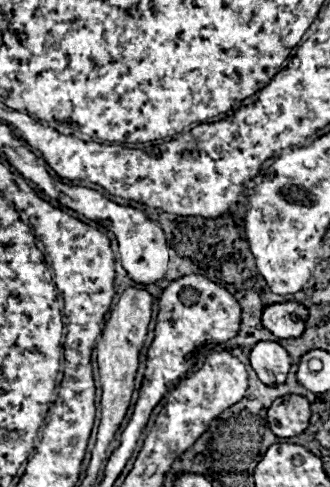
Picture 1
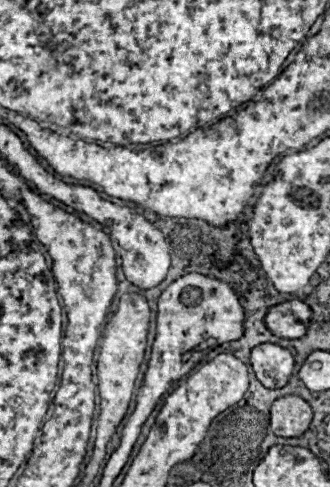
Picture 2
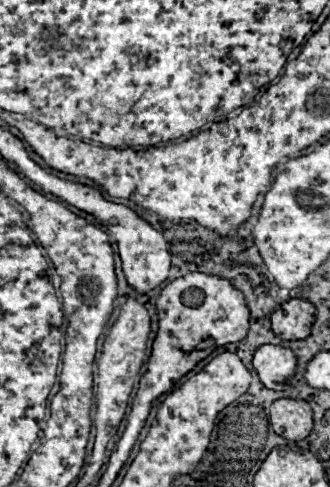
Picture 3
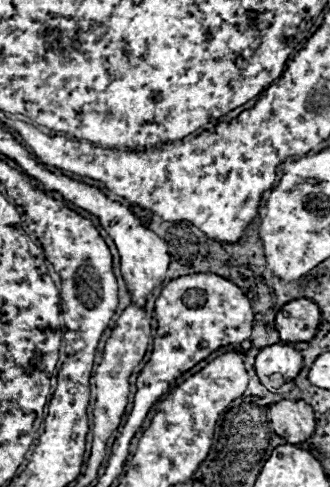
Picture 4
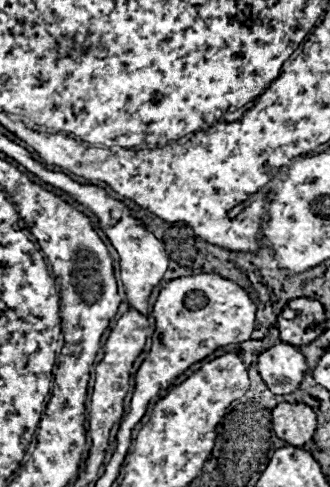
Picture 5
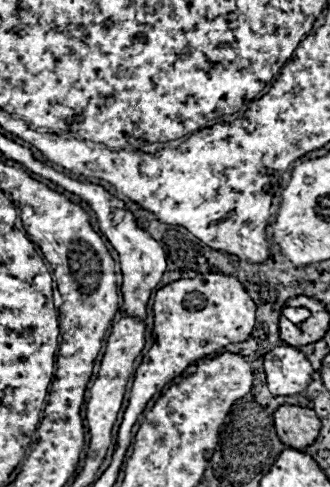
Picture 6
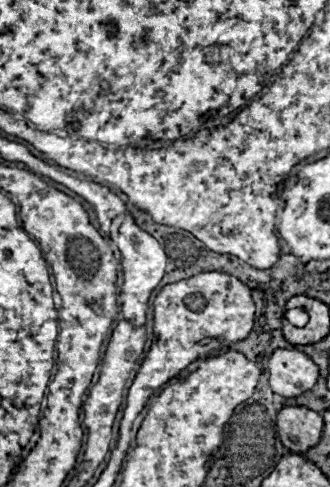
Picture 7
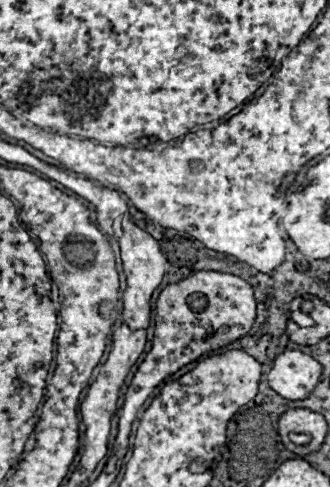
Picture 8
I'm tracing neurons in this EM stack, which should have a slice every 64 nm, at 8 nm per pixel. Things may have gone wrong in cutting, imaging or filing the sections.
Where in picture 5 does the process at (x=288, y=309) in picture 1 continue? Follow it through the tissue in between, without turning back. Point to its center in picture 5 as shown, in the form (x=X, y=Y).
(x=311, y=323)

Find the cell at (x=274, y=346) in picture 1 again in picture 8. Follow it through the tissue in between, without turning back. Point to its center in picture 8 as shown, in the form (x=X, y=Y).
(x=295, y=374)

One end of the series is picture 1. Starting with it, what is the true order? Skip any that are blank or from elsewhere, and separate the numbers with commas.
1, 2, 3, 4, 5, 6, 7, 8

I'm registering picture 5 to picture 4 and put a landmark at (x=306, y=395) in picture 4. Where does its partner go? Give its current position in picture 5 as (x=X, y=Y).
(x=306, y=395)

